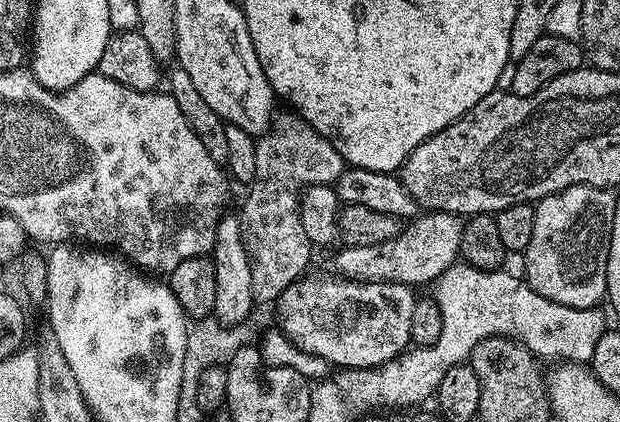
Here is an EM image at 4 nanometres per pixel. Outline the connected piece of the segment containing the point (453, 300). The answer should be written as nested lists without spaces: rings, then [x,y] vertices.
[[[476,265],[470,266],[466,269],[450,269],[444,274],[440,275],[433,283],[433,297],[437,308],[441,310],[440,323],[443,325],[441,328],[441,336],[435,341],[434,346],[424,349],[422,351],[423,358],[414,358],[411,352],[406,352],[398,356],[391,356],[386,359],[387,362],[378,367],[379,372],[382,375],[382,399],[383,403],[388,402],[415,402],[415,398],[423,398],[423,394],[427,394],[427,390],[431,390],[431,386],[435,386],[435,382],[439,382],[439,374],[443,374],[443,370],[447,370],[447,366],[451,366],[451,362],[455,362],[455,358],[463,358],[463,354],[467,354],[467,350],[471,350],[471,342],[475,342],[475,338],[483,338],[483,334],[495,334],[495,330],[511,330],[511,306],[523,306],[523,302],[527,302],[527,306],[531,306],[531,295],[534,294],[530,286],[519,282],[511,274],[506,274],[506,269],[500,268],[498,270],[479,270]]]

